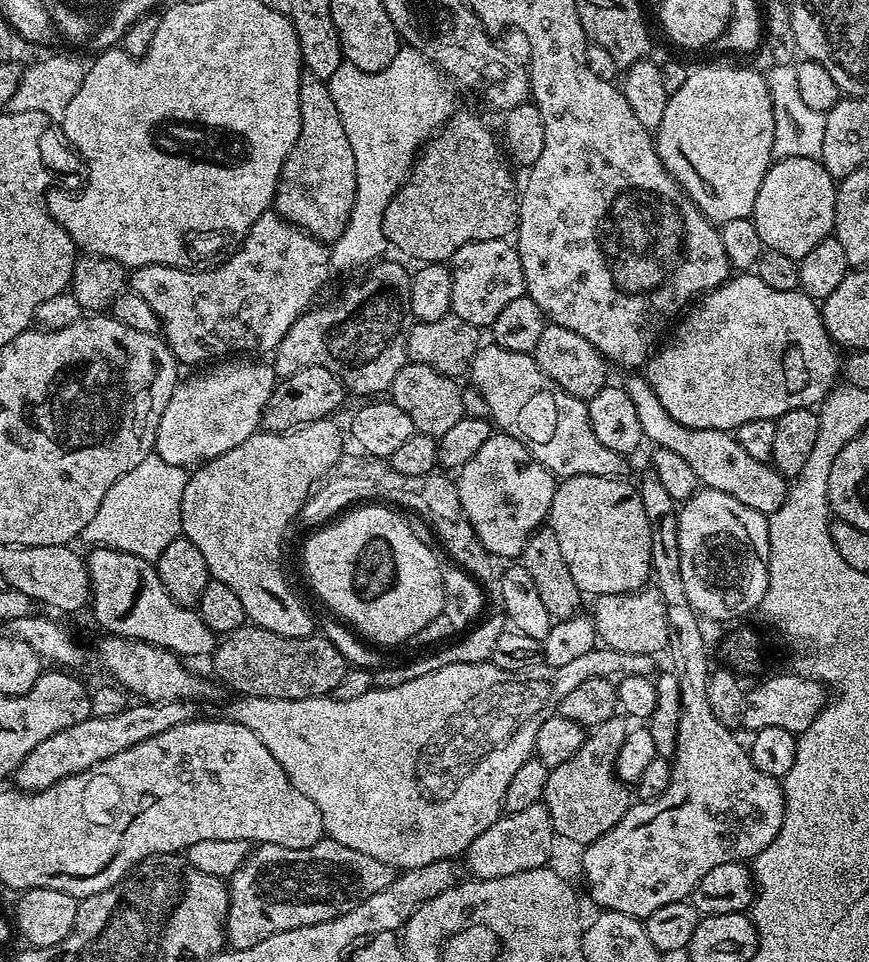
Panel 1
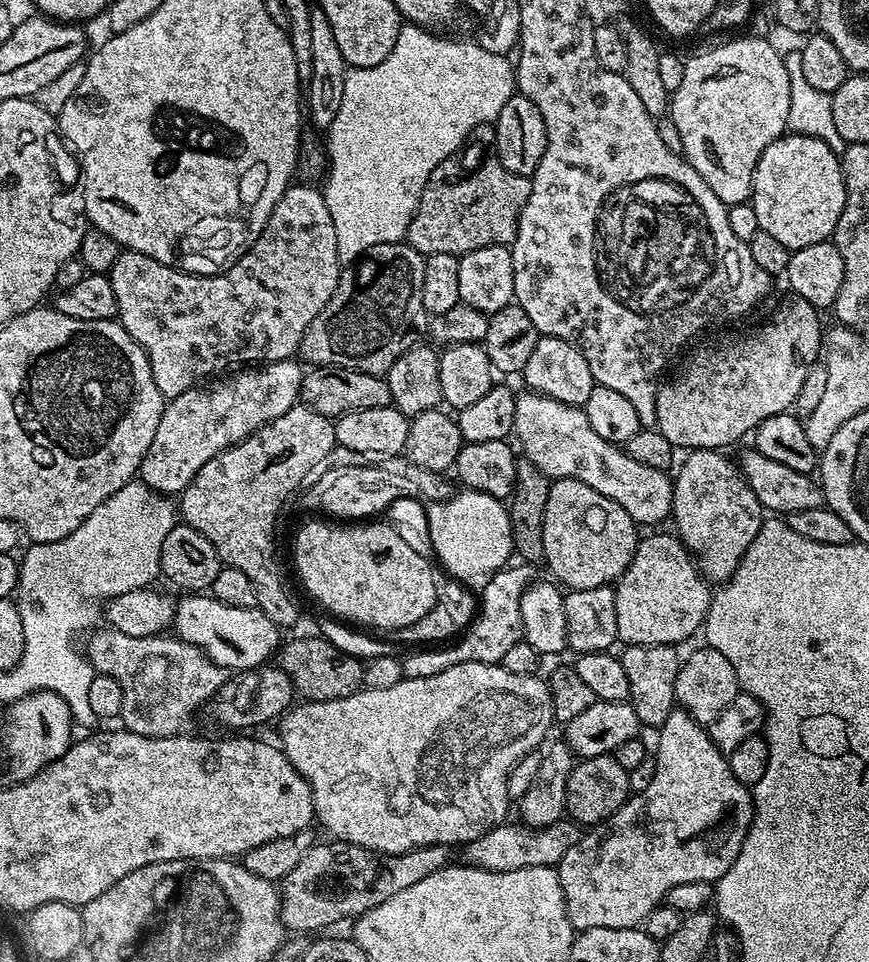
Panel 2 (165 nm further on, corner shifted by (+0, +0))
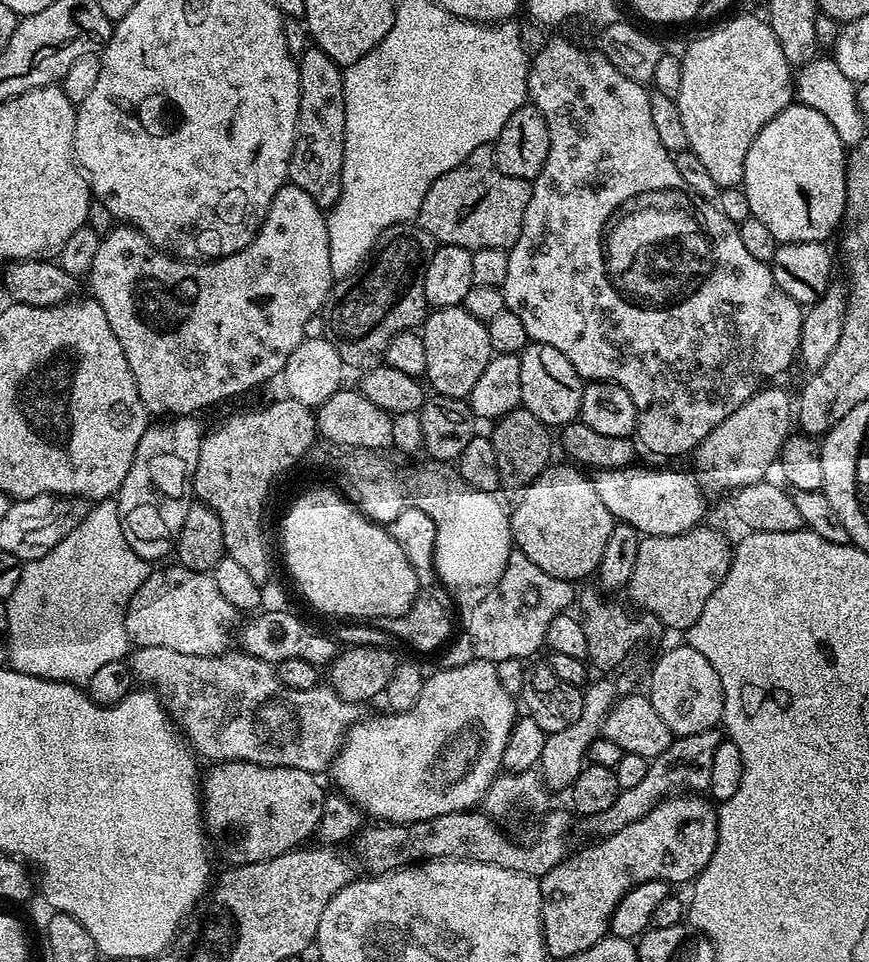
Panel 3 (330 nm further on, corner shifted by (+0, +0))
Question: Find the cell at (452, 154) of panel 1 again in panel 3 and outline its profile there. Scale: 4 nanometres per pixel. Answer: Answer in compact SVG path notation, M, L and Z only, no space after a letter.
M483 144L426 190L418 223L435 238L437 245L507 250L518 242L518 234L522 234L522 218L526 218L526 206L530 206L531 197L531 183L502 174L502 170L498 170L495 147Z

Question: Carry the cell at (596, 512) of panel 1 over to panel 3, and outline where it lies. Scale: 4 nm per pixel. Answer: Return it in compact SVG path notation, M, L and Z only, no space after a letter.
M556 462L547 467L519 493L520 501L510 512L512 543L522 554L526 554L526 558L530 558L530 562L534 562L534 566L538 566L538 570L546 570L546 574L554 574L554 578L579 582L583 576L591 577L602 562L602 552L606 550L614 521L598 494L595 479L571 463L563 463Z

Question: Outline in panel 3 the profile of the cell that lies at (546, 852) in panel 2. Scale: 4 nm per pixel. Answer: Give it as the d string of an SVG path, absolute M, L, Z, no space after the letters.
M719 727L710 730L702 730L702 734L686 734L677 736L669 748L662 750L648 765L643 782L621 788L618 798L614 803L602 810L602 814L583 817L579 821L578 828L589 832L592 838L606 837L610 834L618 834L618 830L630 826L630 822L638 822L638 818L646 818L654 806L658 806L668 797L677 794L704 794L710 786L710 774L714 767L714 754L718 751L722 739Z

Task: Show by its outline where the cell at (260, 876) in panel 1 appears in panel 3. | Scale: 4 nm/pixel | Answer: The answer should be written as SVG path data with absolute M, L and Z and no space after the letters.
M483 810L442 814L438 818L409 824L384 822L379 825L381 828L365 826L356 833L355 855L364 859L365 866L369 868L367 871L372 874L396 872L400 868L423 864L425 860L469 860L539 878L554 870L554 866L561 864L569 855L568 831L574 828L574 816L571 811L568 812L549 811L543 817L544 825L533 844L519 844L511 840L503 832L505 829Z

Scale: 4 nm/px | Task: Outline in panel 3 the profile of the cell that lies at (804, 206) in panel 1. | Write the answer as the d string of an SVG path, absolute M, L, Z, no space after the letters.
M793 102L770 118L770 122L762 126L758 138L754 138L750 154L746 154L742 187L750 202L752 219L765 224L780 244L827 241L827 236L836 227L841 227L848 207L848 169L842 138L838 138L834 126L830 126L818 110L810 110L810 106Z

